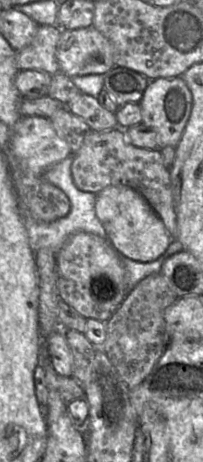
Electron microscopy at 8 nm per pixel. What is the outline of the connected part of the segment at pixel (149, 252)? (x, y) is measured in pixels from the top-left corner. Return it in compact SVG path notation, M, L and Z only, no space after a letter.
M109 185L96 194L95 213L112 247L122 256L138 262L160 257L171 242L164 223L136 190L124 185Z

